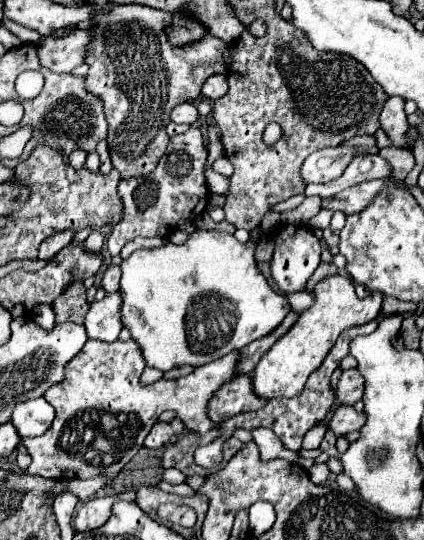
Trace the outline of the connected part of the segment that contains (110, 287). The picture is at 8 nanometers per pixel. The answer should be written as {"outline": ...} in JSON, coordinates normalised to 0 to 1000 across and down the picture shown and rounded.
{"outline":[[[257,491],[257,498],[248,502],[243,517],[238,517],[238,528],[252,543],[271,543],[281,539],[281,520],[285,520],[285,498],[281,491]]]}

